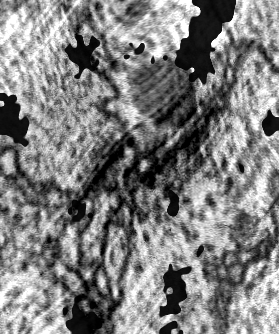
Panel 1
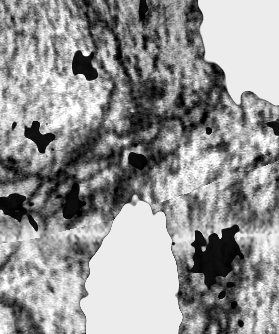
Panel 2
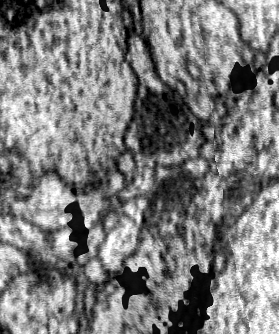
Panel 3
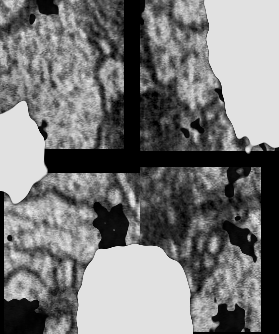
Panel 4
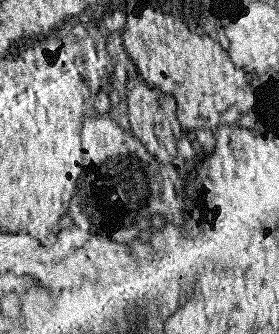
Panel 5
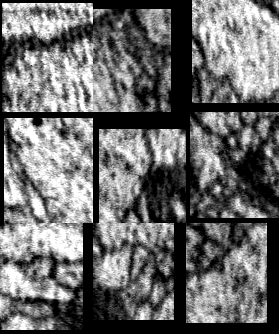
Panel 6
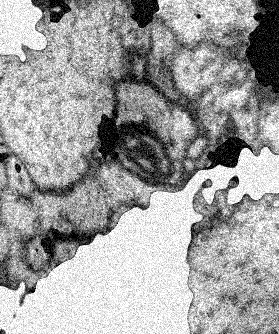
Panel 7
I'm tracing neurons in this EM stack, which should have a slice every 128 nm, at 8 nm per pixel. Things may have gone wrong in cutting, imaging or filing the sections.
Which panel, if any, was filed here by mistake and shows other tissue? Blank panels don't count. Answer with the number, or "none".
none

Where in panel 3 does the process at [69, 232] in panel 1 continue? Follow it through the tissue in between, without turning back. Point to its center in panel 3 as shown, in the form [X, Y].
[63, 242]

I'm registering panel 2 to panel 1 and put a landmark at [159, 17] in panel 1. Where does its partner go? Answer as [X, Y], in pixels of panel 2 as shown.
[153, 18]

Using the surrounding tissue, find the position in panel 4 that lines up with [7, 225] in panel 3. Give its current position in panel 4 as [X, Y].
[19, 249]

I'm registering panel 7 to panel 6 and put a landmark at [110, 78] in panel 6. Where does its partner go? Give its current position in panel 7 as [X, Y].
[106, 37]

